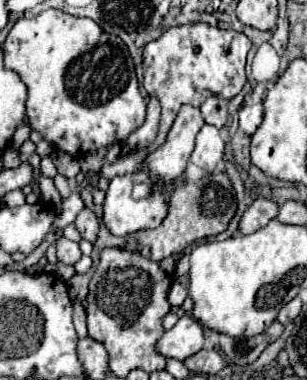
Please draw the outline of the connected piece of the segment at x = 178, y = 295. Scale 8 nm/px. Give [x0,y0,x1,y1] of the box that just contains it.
[168,282,188,306]

